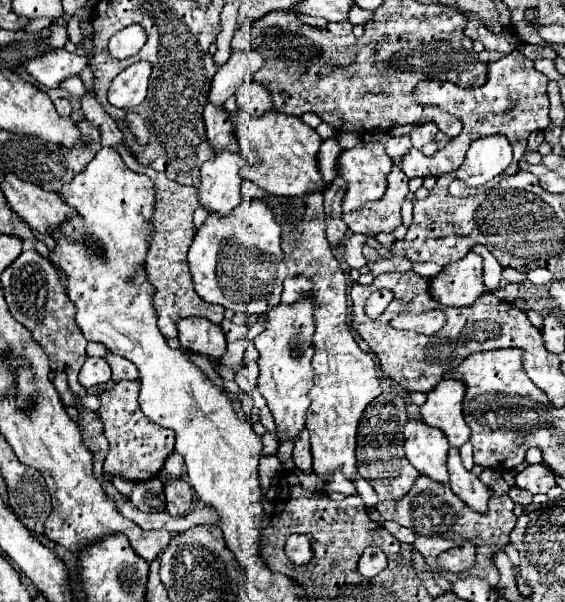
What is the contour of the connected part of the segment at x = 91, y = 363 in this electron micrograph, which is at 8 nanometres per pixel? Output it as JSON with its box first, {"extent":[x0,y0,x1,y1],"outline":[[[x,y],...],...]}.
{"extent":[78,357,110,389],"outline":[[[90,357],[82,369],[80,369],[80,375],[78,375],[78,381],[90,389],[90,387],[96,387],[96,385],[104,385],[110,381],[110,365],[106,363],[106,359],[102,357]]]}

